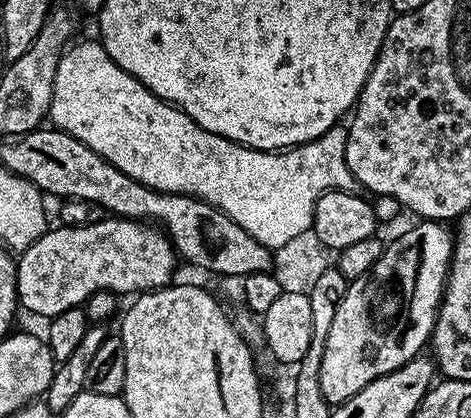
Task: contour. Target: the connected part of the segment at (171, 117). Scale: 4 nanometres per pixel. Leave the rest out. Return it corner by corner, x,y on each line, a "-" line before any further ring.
94,40
80,41
70,44
61,56
55,71
55,91
48,120
56,128
91,147
91,151
119,167
119,171
131,179
158,189
161,193
184,193
186,197
214,205
220,213
239,223
239,227
243,227
251,239
271,251
283,247
295,235
312,230
315,203
329,190
353,191
358,188
345,158
349,130
344,124
335,124
323,136
316,137
306,145
295,145
292,149
248,149
246,145
199,127
199,123
192,121
176,105
170,105
163,98
155,96
146,85
139,83
139,79
123,71
123,67
119,67
119,63
107,55
101,44

